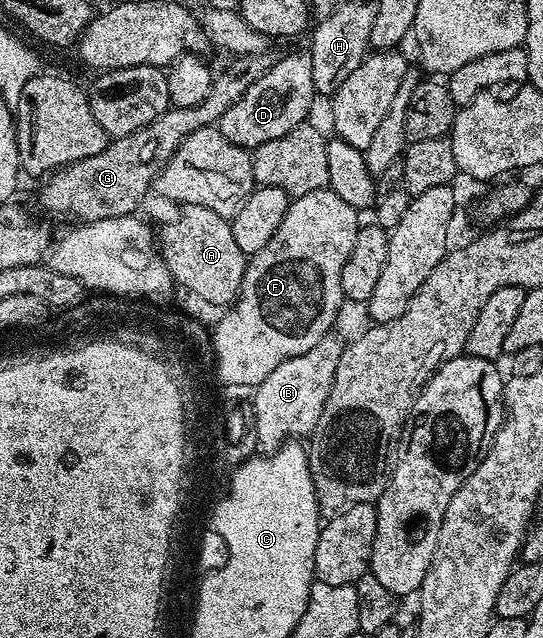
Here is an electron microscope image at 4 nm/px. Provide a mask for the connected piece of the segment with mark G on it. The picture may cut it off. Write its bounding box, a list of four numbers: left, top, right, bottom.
[40,51,274,222]

